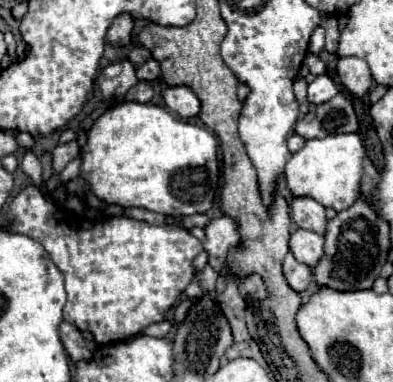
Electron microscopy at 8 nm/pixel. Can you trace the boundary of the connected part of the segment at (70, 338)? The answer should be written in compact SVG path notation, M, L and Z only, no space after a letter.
M62 322L58 330L60 330L60 340L62 340L66 352L68 352L68 356L70 356L74 362L84 360L84 358L88 360L88 358L92 356L96 344L84 340L84 336L80 334L80 330L78 330L76 326L72 326L72 324L68 324L68 322Z

